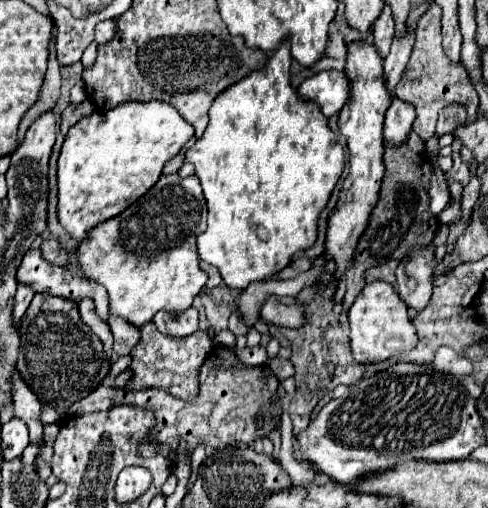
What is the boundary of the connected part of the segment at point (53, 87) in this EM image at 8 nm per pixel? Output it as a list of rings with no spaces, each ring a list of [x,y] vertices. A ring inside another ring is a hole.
[[[56,26],[52,28],[50,56],[48,56],[48,72],[46,72],[46,78],[44,78],[44,84],[42,84],[42,92],[40,92],[40,98],[36,100],[36,104],[25,113],[19,124],[17,131],[19,144],[23,142],[25,133],[32,122],[42,113],[46,112],[46,110],[54,108],[54,104],[56,104],[56,100],[60,96],[60,64],[56,60],[54,44],[56,44]]]

